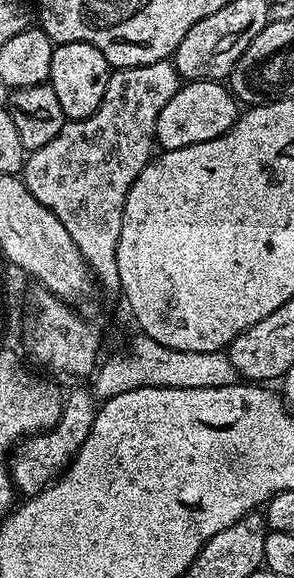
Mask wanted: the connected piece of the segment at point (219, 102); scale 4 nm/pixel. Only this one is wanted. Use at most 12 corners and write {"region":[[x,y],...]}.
{"region":[[190,80],[159,110],[167,152],[223,135],[239,101],[224,83]]}

